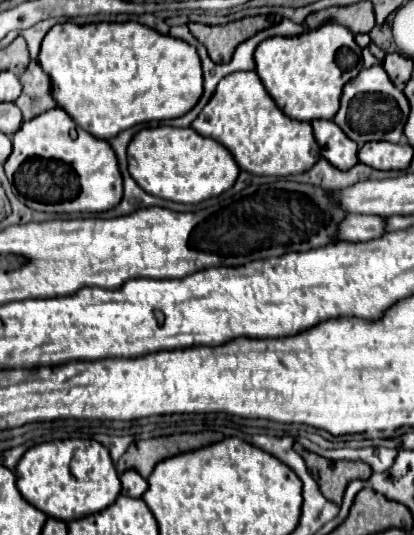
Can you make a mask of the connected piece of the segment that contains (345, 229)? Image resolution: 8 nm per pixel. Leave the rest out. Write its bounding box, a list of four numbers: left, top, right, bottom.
[336,214,386,242]

